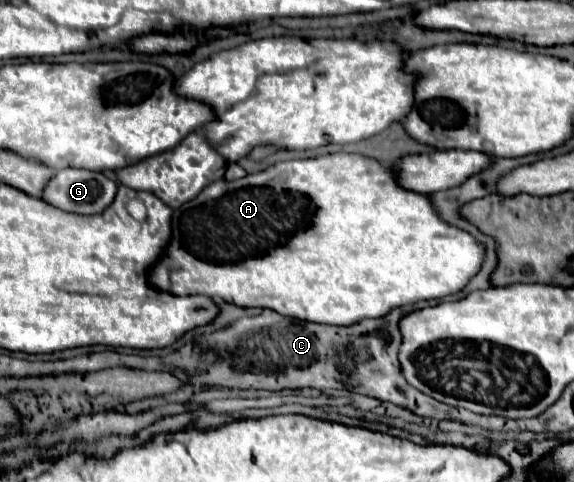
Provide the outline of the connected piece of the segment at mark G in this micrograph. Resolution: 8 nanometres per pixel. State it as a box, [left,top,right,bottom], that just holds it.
[41,168,117,214]

